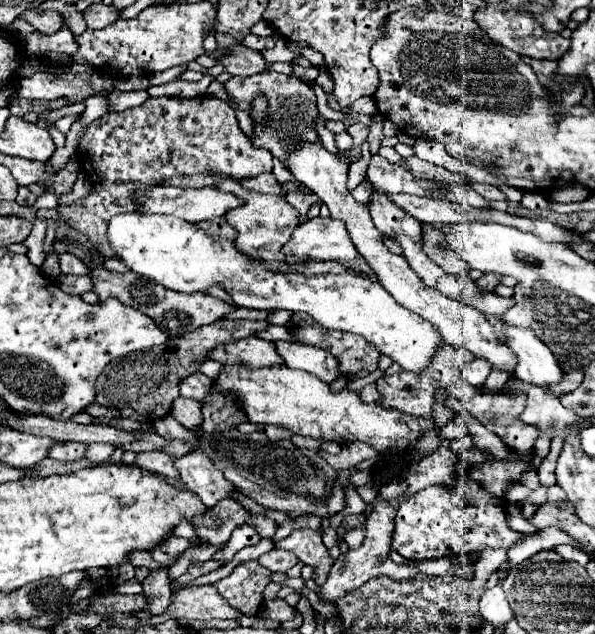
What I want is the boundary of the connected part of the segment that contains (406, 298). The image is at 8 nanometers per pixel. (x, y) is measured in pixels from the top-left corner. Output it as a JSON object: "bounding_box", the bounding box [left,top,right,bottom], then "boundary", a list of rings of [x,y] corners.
{"bounding_box":[287,144,517,378],"boundary":[[[301,144],[295,152],[289,152],[289,160],[287,160],[287,168],[291,170],[291,174],[305,184],[311,192],[315,192],[329,208],[331,218],[339,218],[347,224],[349,236],[357,248],[357,252],[367,260],[367,264],[371,266],[371,270],[379,276],[379,284],[383,284],[383,288],[407,310],[417,312],[419,316],[423,316],[425,320],[429,320],[433,326],[439,328],[443,340],[455,348],[469,348],[473,352],[475,358],[483,358],[489,362],[491,370],[499,370],[509,374],[511,378],[515,378],[515,368],[517,368],[517,360],[511,352],[511,348],[507,348],[507,344],[503,340],[499,340],[499,336],[495,334],[493,326],[489,324],[489,320],[485,318],[483,312],[479,312],[477,308],[471,308],[463,302],[451,300],[447,296],[443,296],[441,292],[437,292],[435,288],[429,288],[421,282],[421,278],[411,270],[411,266],[407,264],[407,260],[401,254],[393,254],[389,252],[383,242],[381,242],[381,232],[375,228],[369,208],[365,204],[359,204],[347,190],[347,170],[349,164],[341,162],[337,156],[329,154],[323,144]]]}

